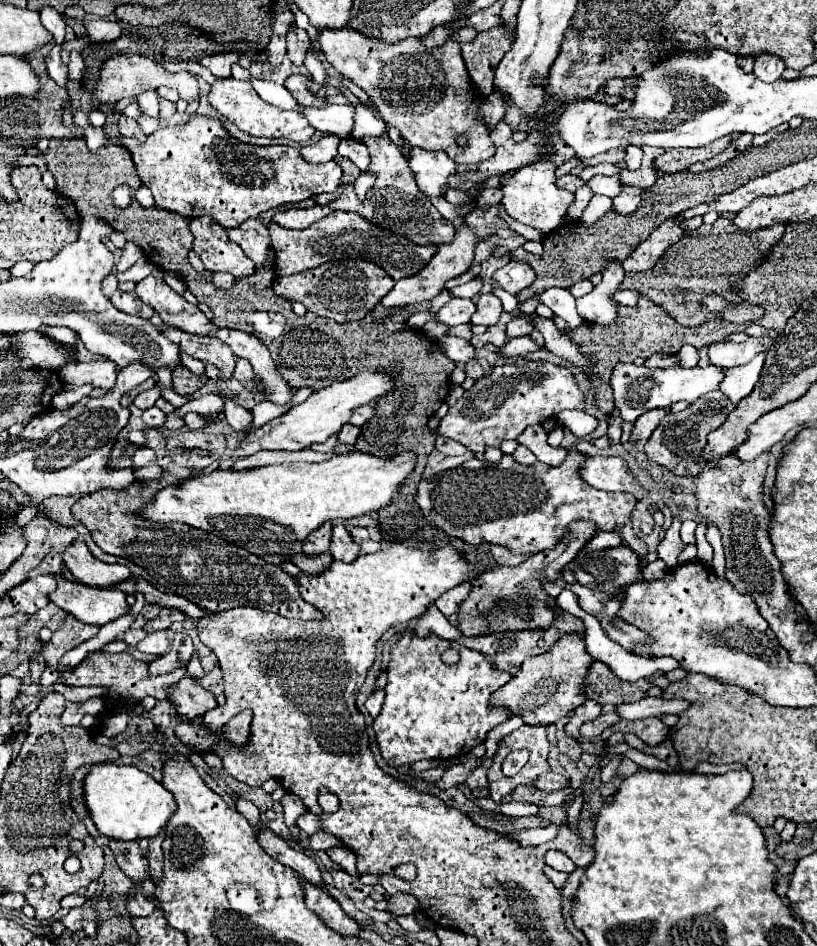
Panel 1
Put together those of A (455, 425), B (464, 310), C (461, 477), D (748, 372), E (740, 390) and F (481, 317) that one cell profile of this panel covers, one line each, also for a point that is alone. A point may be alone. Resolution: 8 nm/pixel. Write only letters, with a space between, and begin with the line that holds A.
A
B
C
D E
F

